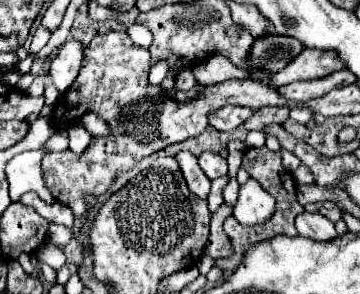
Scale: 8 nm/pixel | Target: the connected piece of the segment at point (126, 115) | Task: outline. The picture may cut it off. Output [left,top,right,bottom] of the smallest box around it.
[42,31,304,217]

